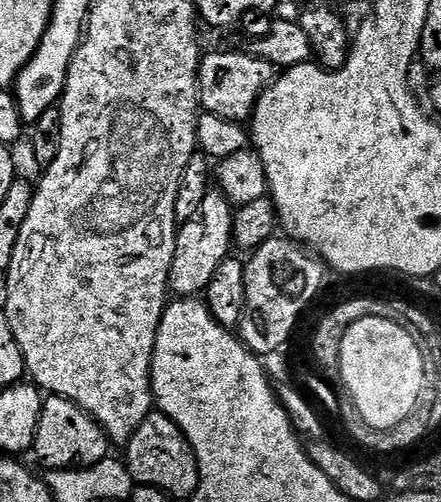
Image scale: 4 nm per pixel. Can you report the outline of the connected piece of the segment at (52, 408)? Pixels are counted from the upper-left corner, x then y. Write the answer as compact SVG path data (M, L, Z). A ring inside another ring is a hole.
M48 396L38 416L31 453L45 466L45 471L88 469L109 457L110 439L104 430L80 406L70 400Z

